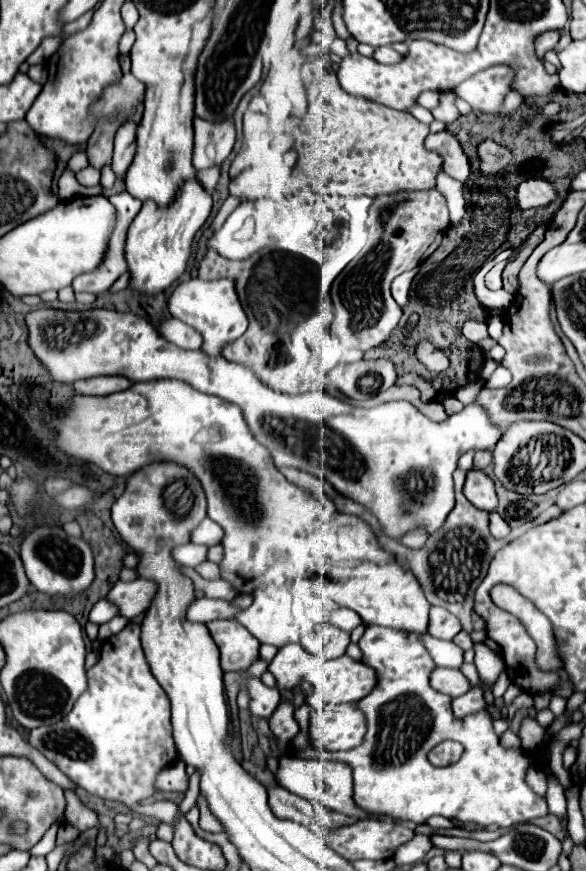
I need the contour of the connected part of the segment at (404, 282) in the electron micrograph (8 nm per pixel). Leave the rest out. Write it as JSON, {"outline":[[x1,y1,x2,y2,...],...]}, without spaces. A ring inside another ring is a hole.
{"outline":[[414,268,410,272,402,272,400,276,396,276,392,280,392,296,400,306,404,306,408,302,408,290,410,290,410,284,412,284,412,278,416,276,416,272,418,272,418,268]]}

